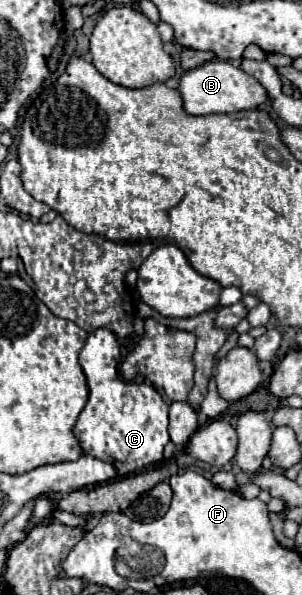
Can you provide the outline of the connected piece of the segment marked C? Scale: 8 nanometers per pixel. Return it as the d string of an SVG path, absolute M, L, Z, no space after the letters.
M97 329L89 335L85 347L79 353L79 363L87 375L87 385L89 385L89 401L85 409L79 415L79 421L75 425L75 435L83 447L83 453L93 455L97 459L109 461L115 465L119 475L129 475L143 471L151 463L157 463L163 459L163 447L169 443L169 433L167 433L167 409L169 405L163 401L163 397L155 391L151 385L135 385L131 381L123 381L119 375L119 363L121 363L121 351L119 343L113 331L107 329Z

